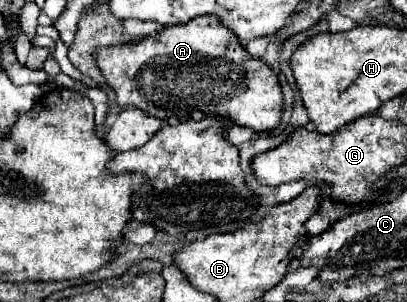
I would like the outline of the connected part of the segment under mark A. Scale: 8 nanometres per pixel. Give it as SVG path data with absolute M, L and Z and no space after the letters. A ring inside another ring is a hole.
M199 16L195 20L189 20L187 24L167 26L157 34L137 38L135 42L97 48L95 64L101 70L105 84L117 94L115 102L123 110L135 106L145 114L161 120L171 116L185 120L197 110L199 114L219 116L223 120L229 120L231 124L247 126L255 132L275 128L281 118L283 100L275 74L267 64L251 58L241 48L241 42L235 40L235 34L229 32L215 16Z

